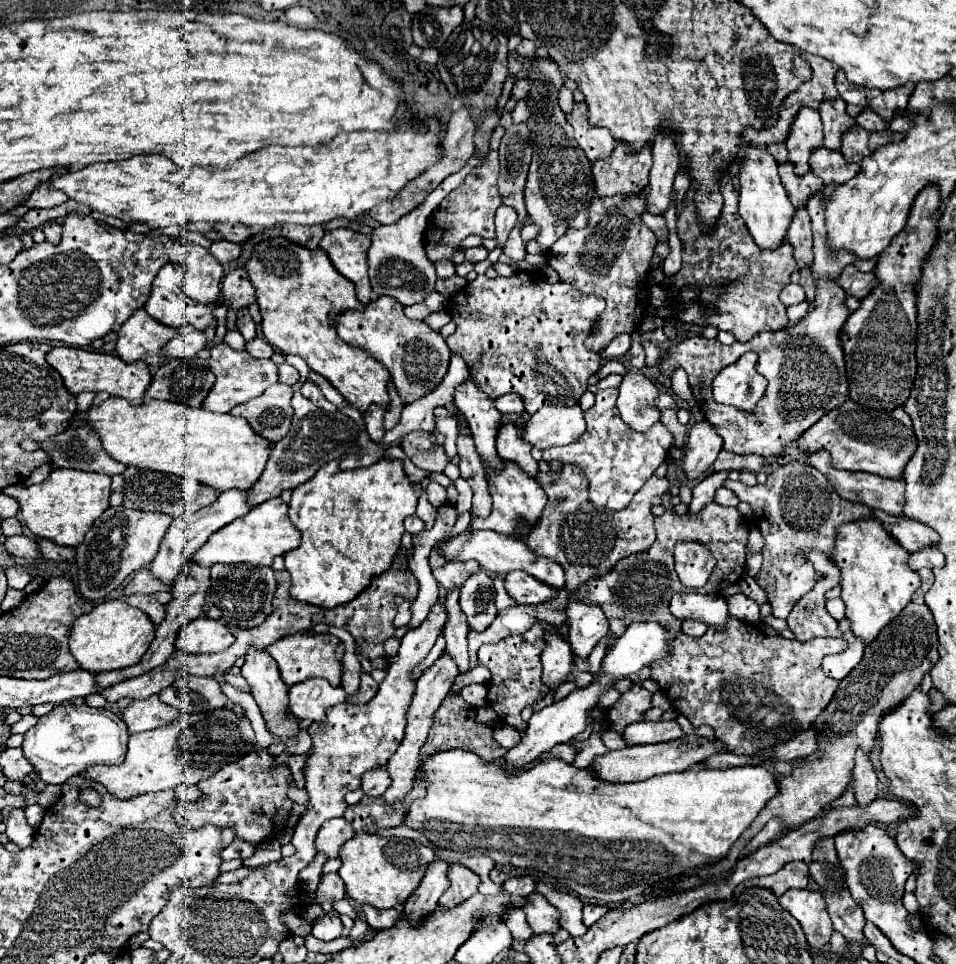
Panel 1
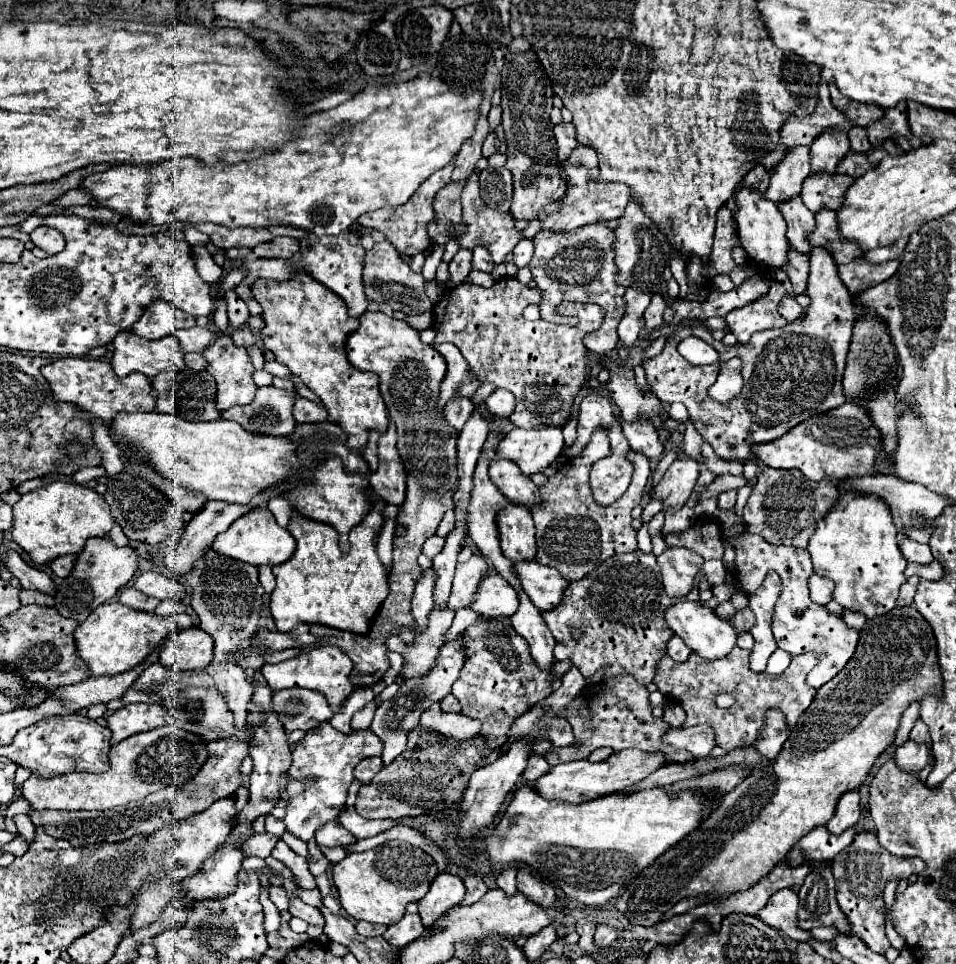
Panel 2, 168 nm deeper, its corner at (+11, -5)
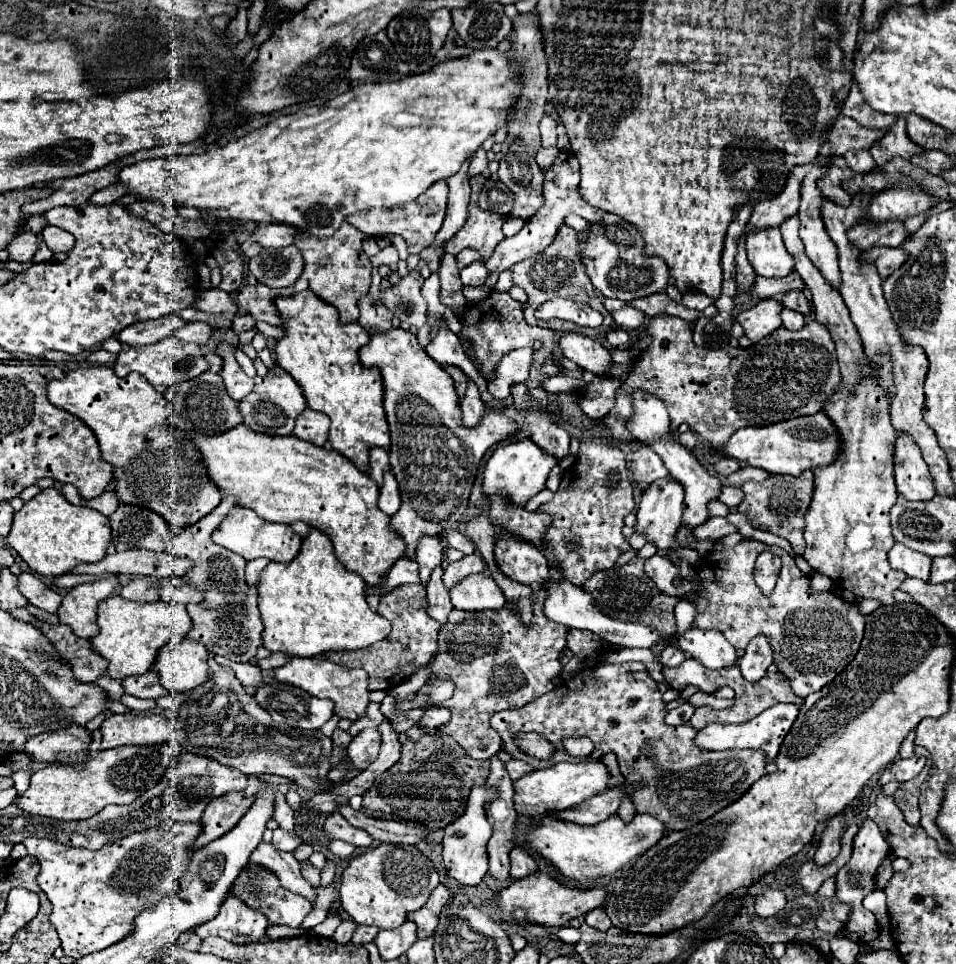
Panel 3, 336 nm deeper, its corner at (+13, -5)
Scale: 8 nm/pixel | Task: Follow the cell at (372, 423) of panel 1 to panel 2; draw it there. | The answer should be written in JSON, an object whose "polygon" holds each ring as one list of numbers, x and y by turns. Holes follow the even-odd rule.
{"polygon":[[371,430,369,432,369,440,367,440,367,446,363,448,363,458,367,460,367,464,369,464,369,468,371,470,375,470,375,466,377,466,377,440,379,440,379,432,375,432,375,430]]}

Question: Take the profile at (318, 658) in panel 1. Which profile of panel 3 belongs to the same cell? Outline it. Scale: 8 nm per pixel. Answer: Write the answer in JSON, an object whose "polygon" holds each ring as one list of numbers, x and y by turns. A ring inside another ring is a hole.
{"polygon":[[291,658,285,666,275,670,275,676,279,682,287,682,293,686,303,688,305,692,309,692,315,698,329,698,335,702,335,714,339,718,349,718,349,720,357,720,365,714,367,704,369,704,369,690,367,690,367,682,369,676,365,670,351,670,345,666,339,666,331,660,325,658]]}

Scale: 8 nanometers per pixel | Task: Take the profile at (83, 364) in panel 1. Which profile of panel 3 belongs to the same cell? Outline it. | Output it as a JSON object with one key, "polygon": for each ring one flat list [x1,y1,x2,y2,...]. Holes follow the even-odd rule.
{"polygon":[[109,366,75,368,67,372,63,380,49,382,47,396,49,402,81,418,81,422,85,422,93,430,93,434,97,434,101,458,113,466,113,478,117,482,115,494,119,502,161,514,175,532,195,524,221,502,223,494,209,480,201,452,197,448,181,448,181,446,179,450,175,450,173,440,179,436,179,430,173,428,169,422,173,406,169,406,167,398,159,390,155,390,147,382,147,378,141,378,141,374,129,374,125,378,119,378]]}

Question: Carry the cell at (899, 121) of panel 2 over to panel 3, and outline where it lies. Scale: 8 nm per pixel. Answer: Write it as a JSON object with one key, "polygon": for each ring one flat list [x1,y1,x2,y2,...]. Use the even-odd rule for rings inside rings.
{"polygon":[[897,118,897,122,891,126,891,130,885,134,885,138,881,138,881,142,877,142,877,146,873,146,869,152,873,154,877,166,881,168,895,156,911,160,915,154,921,154,923,148,909,140,907,130,905,130,905,118]]}

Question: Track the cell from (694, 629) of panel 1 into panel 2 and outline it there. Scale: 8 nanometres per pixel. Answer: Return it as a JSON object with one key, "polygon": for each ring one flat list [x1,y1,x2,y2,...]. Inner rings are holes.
{"polygon":[[675,634,675,636,667,642,667,654,669,654,673,660,683,662,683,660,687,660,687,656,691,654,691,650,689,650,687,644]]}

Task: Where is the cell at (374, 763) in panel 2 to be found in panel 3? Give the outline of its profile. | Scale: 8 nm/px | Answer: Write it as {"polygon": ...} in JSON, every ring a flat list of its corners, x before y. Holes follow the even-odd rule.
{"polygon":[[377,728,361,730,347,748,347,756,357,770,365,770,373,758,377,758,377,750,381,744,381,734]]}

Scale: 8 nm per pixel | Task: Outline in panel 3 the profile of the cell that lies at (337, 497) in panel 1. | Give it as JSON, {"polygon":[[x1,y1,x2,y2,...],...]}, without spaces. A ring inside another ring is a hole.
{"polygon":[[311,530,311,534,303,540,301,550,293,562,270,562,265,566,259,576,257,592,259,612,263,620,263,646,273,654,283,652,285,656,313,658,327,652,359,650,385,640,391,632,391,624,383,616,371,612,371,608,367,606,363,578,345,570,345,566,335,558,329,538,319,530]]}

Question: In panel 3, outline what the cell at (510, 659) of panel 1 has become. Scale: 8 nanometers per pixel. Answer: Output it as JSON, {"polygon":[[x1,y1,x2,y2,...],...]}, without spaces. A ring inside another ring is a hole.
{"polygon":[[543,588,533,590,533,594,531,594,533,620,529,624,521,622,521,618,515,612,515,605,507,602,499,610,481,610,481,612,451,610,451,614,447,616,447,622,439,630,437,656,429,664,431,674,427,676,427,680,431,680,431,678,439,680,441,676,447,674,451,678,451,682,455,684,455,692,449,700,445,700,441,704,433,704,433,706,443,706,443,708,451,710,451,720,447,724,441,724,439,732,451,736,459,746,463,746,463,750,471,758,485,760,501,750,501,738,497,736,495,730,491,730,491,724,489,724,489,718,495,712,507,710,507,708,511,708,511,710,521,708,521,706,533,702,535,698,539,698,555,688,553,678,559,676,559,672,561,672,559,654,567,646,565,636,567,636,569,628,565,624,557,624,557,622,549,620,543,614,545,598,547,596,545,596]]}

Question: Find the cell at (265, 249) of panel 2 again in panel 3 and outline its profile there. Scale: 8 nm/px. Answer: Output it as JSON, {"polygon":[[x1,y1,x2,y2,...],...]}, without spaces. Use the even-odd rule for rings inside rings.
{"polygon":[[285,246,281,250,263,248,247,266,257,282,269,288,285,288,301,276,303,256,297,246]]}

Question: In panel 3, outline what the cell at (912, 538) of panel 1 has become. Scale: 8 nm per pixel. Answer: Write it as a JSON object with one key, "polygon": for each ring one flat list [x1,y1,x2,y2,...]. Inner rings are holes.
{"polygon":[[895,544,889,550,889,564,893,570,901,570,909,578,919,578,923,582,929,582,931,558,925,554,917,554,915,550,909,550,907,546]]}

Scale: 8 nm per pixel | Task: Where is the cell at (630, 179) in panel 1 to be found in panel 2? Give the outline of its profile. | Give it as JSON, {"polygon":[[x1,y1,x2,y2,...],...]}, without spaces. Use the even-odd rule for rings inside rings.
{"polygon":[[579,146,577,150,573,150,571,158,567,158,563,162,563,174,567,178,567,194,563,198,563,206,557,206,557,204,545,206,543,208,545,214,541,212,539,218,531,220,529,226,523,230,525,238,533,238,541,230,567,232,567,230,575,230,579,226,593,224,595,220,613,220,613,218,619,218,619,214,623,214,627,202,631,200,627,184,611,184,611,182,607,184,607,182,589,180,589,178,597,178,599,176,597,154,595,154,595,150,591,146]]}

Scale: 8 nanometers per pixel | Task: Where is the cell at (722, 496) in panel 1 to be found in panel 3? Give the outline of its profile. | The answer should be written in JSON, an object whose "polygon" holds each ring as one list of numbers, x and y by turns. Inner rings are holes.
{"polygon":[[725,486,719,500,721,500,723,504,727,504,729,508,739,506,739,504,743,502,743,490,741,490,739,486]]}

